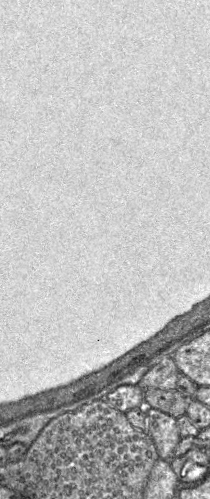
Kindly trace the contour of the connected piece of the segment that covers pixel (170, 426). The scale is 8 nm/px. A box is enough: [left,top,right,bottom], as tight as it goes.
[146,408,181,460]

